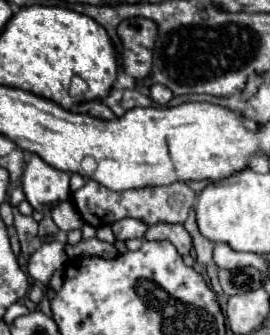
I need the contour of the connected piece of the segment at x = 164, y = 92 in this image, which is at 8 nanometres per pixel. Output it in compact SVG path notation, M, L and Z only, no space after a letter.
M152 84L152 88L150 88L150 98L152 98L156 104L166 106L166 104L174 98L174 94L172 94L172 90L166 88L164 84Z

